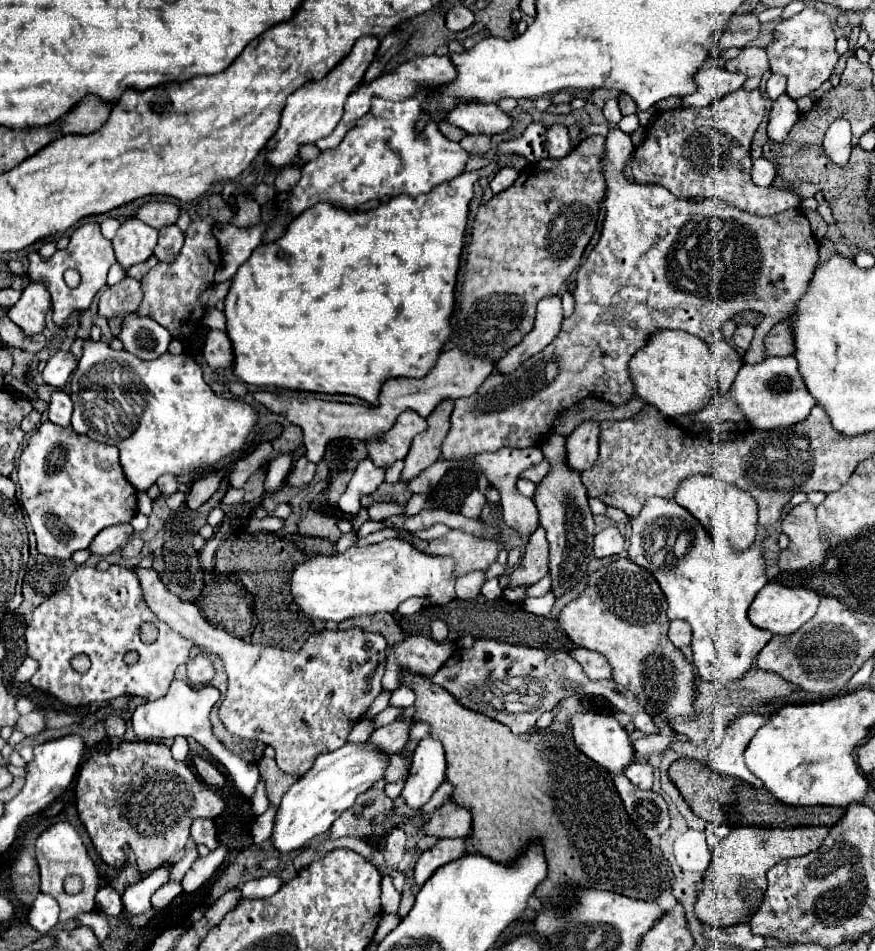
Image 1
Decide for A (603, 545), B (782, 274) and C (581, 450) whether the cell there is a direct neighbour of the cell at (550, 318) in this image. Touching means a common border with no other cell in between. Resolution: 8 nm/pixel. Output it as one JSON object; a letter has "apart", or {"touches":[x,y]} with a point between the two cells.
{"A":"apart","B":{"touches":[532,355]},"C":"apart"}

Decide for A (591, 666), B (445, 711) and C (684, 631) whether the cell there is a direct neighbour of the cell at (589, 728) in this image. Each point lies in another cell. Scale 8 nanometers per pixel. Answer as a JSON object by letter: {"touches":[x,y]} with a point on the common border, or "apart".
{"A":"apart","B":{"touches":[588,757]},"C":"apart"}

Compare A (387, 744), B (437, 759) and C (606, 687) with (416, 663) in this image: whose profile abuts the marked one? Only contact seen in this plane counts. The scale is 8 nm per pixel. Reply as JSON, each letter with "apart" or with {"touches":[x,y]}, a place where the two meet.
{"A":"apart","B":"apart","C":{"touches":[448,659]}}

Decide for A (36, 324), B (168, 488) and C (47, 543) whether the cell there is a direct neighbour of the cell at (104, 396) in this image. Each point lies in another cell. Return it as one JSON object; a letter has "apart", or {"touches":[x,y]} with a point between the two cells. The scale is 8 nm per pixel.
{"A":"apart","B":{"touches":[167,473]},"C":{"touches":[109,445]}}

